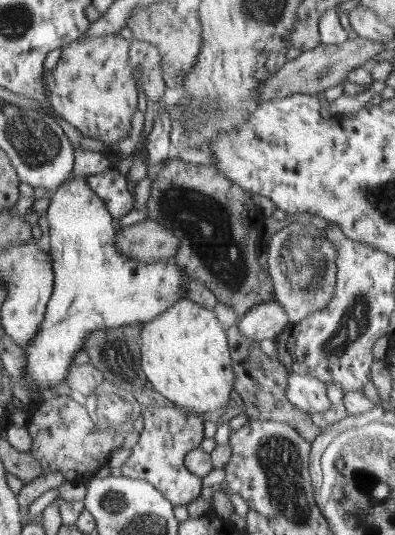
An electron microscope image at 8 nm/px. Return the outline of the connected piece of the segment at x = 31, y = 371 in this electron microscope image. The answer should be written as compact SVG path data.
M74 177L74 179L58 186L56 191L51 195L50 205L47 209L47 218L49 223L49 237L51 245L51 257L53 262L53 291L46 305L46 314L44 314L44 320L42 320L42 326L40 326L39 333L34 336L32 344L28 348L24 349L24 353L27 355L27 372L30 376L30 385L39 385L40 387L54 387L58 383L66 381L69 367L74 363L74 356L84 350L84 343L86 343L86 337L92 335L94 331L98 329L116 329L116 327L136 326L136 324L146 323L152 321L152 319L158 319L170 307L174 307L174 303L178 303L180 299L187 298L187 288L184 287L186 283L189 283L188 274L186 269L177 265L174 260L174 256L169 258L166 262L162 259L158 260L142 260L137 256L126 257L119 252L115 244L115 232L117 230L116 223L111 216L111 213L107 210L106 204L91 190L86 179L80 179Z

